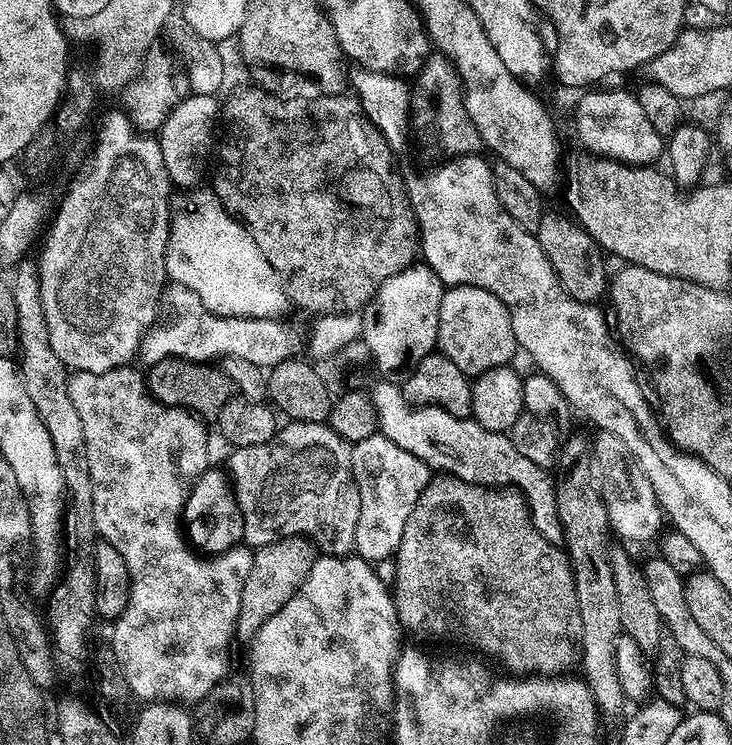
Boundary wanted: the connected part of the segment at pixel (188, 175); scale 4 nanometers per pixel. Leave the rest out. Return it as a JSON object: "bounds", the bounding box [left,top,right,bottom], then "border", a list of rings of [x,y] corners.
{"bounds":[158,94,222,190],"border":[[[189,94],[185,100],[182,102],[178,102],[178,106],[174,106],[172,108],[172,112],[166,118],[166,122],[158,129],[158,139],[160,141],[160,149],[162,150],[162,162],[166,162],[166,170],[168,171],[168,179],[172,181],[173,185],[177,189],[184,188],[183,190],[192,190],[197,187],[196,184],[199,182],[200,179],[204,176],[204,163],[208,160],[208,151],[212,148],[212,135],[216,132],[216,120],[218,124],[218,117],[221,115],[222,112],[222,104],[216,96],[197,96],[195,94]]]}

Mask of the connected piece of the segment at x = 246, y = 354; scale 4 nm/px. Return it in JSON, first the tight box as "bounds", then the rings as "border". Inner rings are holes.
{"bounds":[139,284,293,370],"border":[[[172,284],[166,292],[162,319],[149,330],[140,344],[139,363],[147,366],[163,360],[216,362],[225,356],[246,358],[246,362],[254,362],[254,366],[270,370],[284,360],[293,359],[292,332],[280,318],[234,318],[214,314],[202,306],[202,298],[198,298],[194,290],[186,290],[186,286],[181,284]]]}

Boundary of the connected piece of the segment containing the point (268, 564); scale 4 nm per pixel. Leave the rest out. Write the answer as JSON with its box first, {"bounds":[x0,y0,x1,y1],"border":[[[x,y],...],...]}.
{"bounds":[236,536,317,642],"border":[[[283,536],[274,542],[255,549],[252,557],[252,569],[246,574],[246,582],[242,586],[242,606],[238,606],[238,622],[236,623],[237,641],[250,642],[262,630],[262,625],[274,618],[290,598],[306,582],[310,570],[314,566],[317,549],[311,540],[303,536]]]}

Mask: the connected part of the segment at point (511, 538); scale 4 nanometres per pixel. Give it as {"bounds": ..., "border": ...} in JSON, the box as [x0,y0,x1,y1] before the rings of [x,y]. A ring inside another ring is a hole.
{"bounds":[394,474,580,674],"border":[[[436,474],[429,479],[426,490],[422,490],[422,498],[418,498],[418,502],[414,506],[414,510],[410,510],[410,518],[406,522],[406,530],[402,530],[402,542],[394,555],[394,576],[396,572],[396,590],[394,586],[394,599],[396,602],[396,617],[400,619],[401,629],[412,632],[425,632],[428,636],[453,636],[456,640],[465,640],[468,644],[473,644],[480,652],[485,652],[488,656],[493,656],[496,660],[501,660],[508,668],[514,668],[518,674],[540,674],[545,670],[564,670],[568,663],[572,660],[572,655],[577,655],[578,641],[580,639],[580,611],[578,610],[578,598],[574,590],[574,578],[572,577],[572,568],[568,564],[567,551],[560,544],[552,544],[546,538],[542,538],[542,534],[538,534],[538,530],[534,526],[531,516],[528,515],[528,503],[519,492],[512,488],[488,488],[485,484],[471,484],[465,480],[459,480],[456,476],[447,474]]]}

